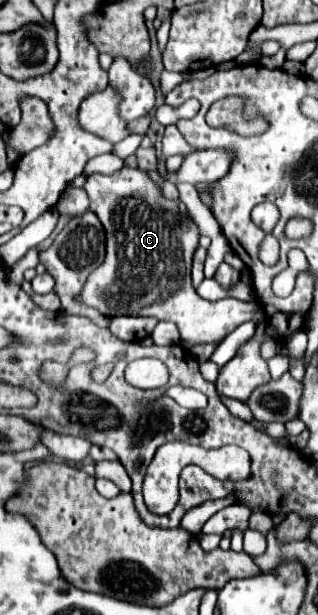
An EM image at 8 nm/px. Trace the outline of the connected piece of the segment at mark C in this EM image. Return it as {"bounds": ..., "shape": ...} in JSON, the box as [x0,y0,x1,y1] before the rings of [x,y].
{"bounds":[81,166,263,350],"shape":[[[123,166],[113,174],[93,174],[85,182],[85,192],[91,200],[91,210],[99,216],[107,232],[107,256],[105,262],[87,278],[87,284],[81,292],[81,300],[87,306],[97,308],[105,316],[153,316],[157,320],[169,320],[177,324],[181,342],[187,344],[185,348],[191,350],[199,344],[219,344],[227,334],[231,334],[237,326],[253,320],[257,324],[263,322],[263,314],[255,300],[241,301],[233,298],[209,302],[203,300],[193,284],[191,284],[191,258],[195,248],[199,246],[199,226],[193,218],[179,216],[179,204],[163,196],[157,188],[157,182],[151,180],[149,172],[141,168]]]}

